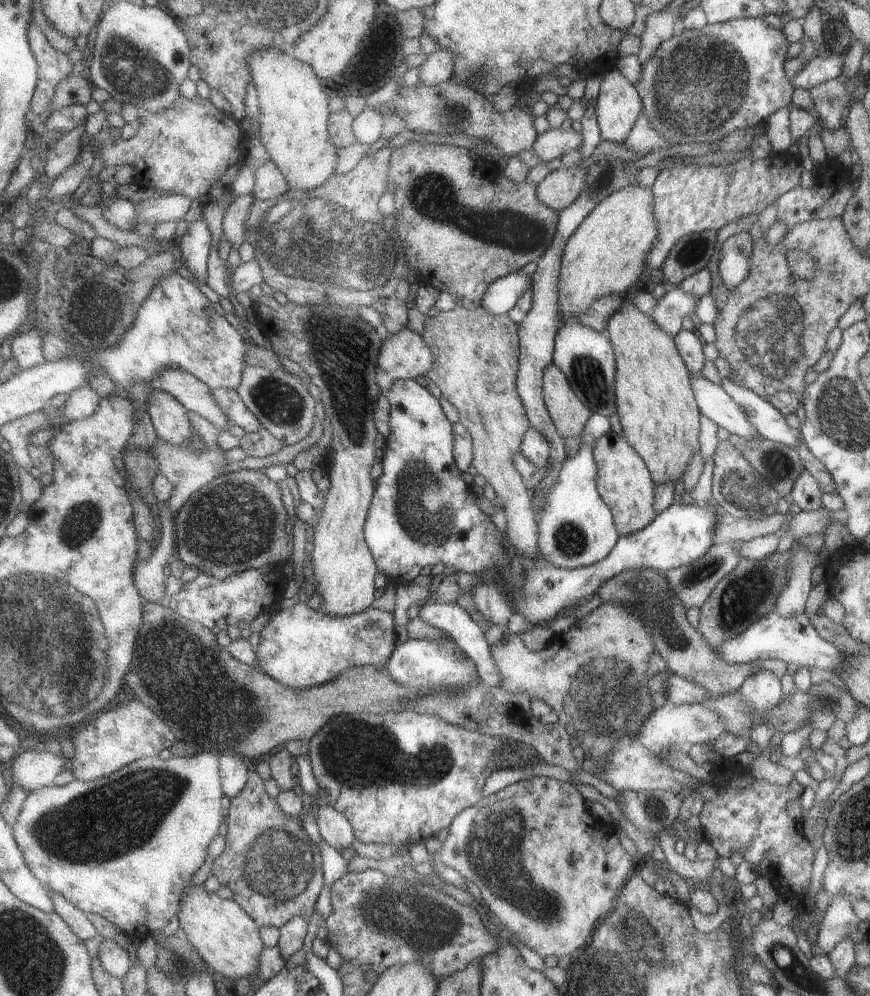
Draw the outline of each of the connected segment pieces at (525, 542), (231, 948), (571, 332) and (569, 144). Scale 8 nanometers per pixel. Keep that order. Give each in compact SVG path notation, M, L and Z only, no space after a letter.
M456 305L451 311L433 311L433 316L427 316L427 318L424 320L424 329L420 336L423 339L423 342L429 348L430 353L432 354L433 362L433 366L431 366L427 373L423 374L422 381L431 381L432 383L435 383L442 396L445 397L457 409L459 415L458 422L469 431L470 437L472 438L471 468L475 468L475 472L483 476L483 478L486 480L486 483L489 484L491 488L493 488L496 496L502 500L503 506L501 508L503 508L502 511L504 512L506 522L505 533L507 534L507 538L509 538L510 544L513 545L513 548L515 548L516 554L521 554L523 561L536 559L537 556L539 556L537 546L538 526L536 525L536 520L532 511L532 491L530 485L524 482L511 462L512 454L517 451L520 452L520 444L523 433L527 430L527 428L529 428L525 409L523 408L523 404L521 404L519 395L516 391L516 372L518 369L518 334L516 324L508 317L507 314L497 315L494 317L485 311L481 306L467 310L466 308Z
M188 885L180 894L176 917L180 934L199 953L206 966L228 979L247 976L258 967L258 954L264 944L255 921L231 899L222 899L216 892L207 892L203 885Z
M567 320L561 325L554 336L554 349L551 364L555 365L567 380L571 390L581 404L593 413L609 418L616 412L616 398L614 393L616 366L610 340L595 332L592 328L579 321Z
M571 123L560 126L558 129L551 128L548 132L538 134L532 144L533 152L540 162L549 162L553 158L561 158L563 154L573 155L580 145L580 134L576 125Z

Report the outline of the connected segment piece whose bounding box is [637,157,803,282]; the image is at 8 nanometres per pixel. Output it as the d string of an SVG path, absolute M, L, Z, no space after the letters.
M746 157L726 166L677 164L659 171L650 186L650 209L657 227L656 239L645 255L637 280L645 282L655 270L662 268L677 239L701 231L716 231L727 222L745 215L758 215L778 196L797 187L801 172L801 165L793 160L773 164L771 158Z

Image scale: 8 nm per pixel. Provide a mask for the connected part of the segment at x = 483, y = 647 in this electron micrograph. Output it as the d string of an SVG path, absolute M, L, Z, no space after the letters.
M431 601L423 602L417 611L417 617L431 626L441 629L448 635L462 652L472 661L476 667L479 680L490 687L500 688L500 678L496 673L493 659L491 658L488 644L485 641L484 631L477 626L469 615L455 603L435 603Z

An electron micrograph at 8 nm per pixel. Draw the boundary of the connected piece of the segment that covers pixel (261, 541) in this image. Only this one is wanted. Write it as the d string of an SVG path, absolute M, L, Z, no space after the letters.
M240 469L228 474L219 474L207 484L192 492L174 516L174 554L183 565L195 566L199 572L216 579L271 565L282 567L289 562L293 541L286 529L289 517L285 512L281 493L281 483L274 483L265 477L261 469Z

